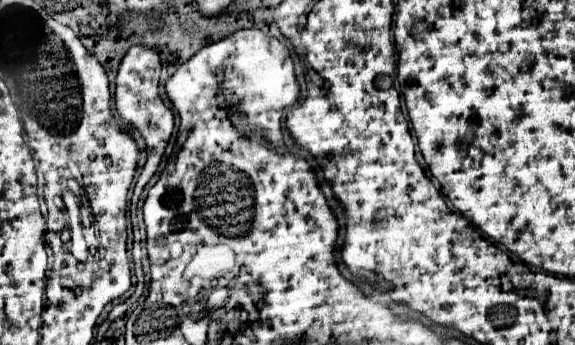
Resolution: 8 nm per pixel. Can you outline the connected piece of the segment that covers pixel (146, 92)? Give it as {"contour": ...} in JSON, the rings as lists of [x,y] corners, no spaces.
{"contour":[[[133,46],[127,50],[125,58],[119,64],[119,72],[117,72],[117,86],[115,86],[115,110],[121,116],[123,122],[135,126],[145,144],[147,144],[147,162],[141,170],[141,174],[136,181],[133,195],[130,201],[130,216],[136,216],[137,203],[140,200],[145,184],[149,182],[149,178],[155,174],[165,146],[169,142],[169,136],[173,132],[173,112],[163,104],[163,100],[159,98],[159,74],[161,74],[161,62],[159,62],[159,54],[151,48],[143,48],[143,46]]]}

